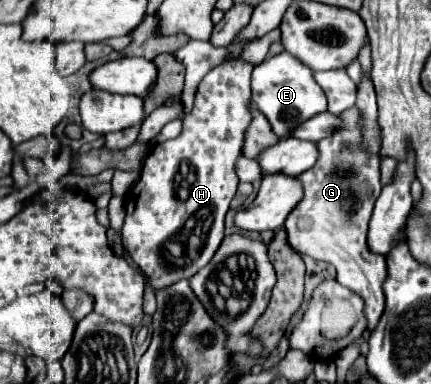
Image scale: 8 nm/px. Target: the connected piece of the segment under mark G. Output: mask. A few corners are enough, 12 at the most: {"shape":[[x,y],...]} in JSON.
{"shape":[[360,112],[318,142],[288,242],[334,264],[384,310],[386,260],[368,248],[380,160],[360,152]]}

